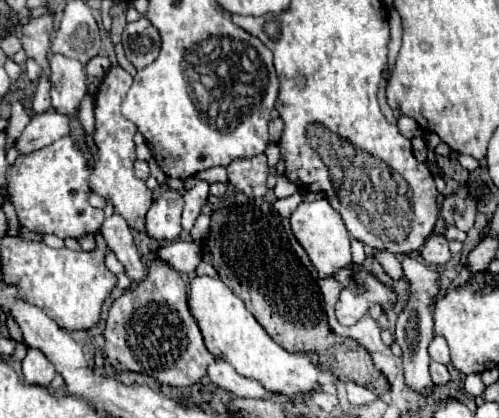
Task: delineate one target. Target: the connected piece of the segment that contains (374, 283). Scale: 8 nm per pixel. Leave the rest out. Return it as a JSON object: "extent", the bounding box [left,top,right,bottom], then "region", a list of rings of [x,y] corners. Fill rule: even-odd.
{"extent":[335,265,397,325],"region":[[[361,265],[353,267],[353,275],[349,285],[341,289],[339,301],[335,305],[335,315],[341,325],[359,323],[373,305],[379,305],[383,313],[393,309],[397,303],[397,293],[393,287],[381,283],[373,273],[363,269]]]}

